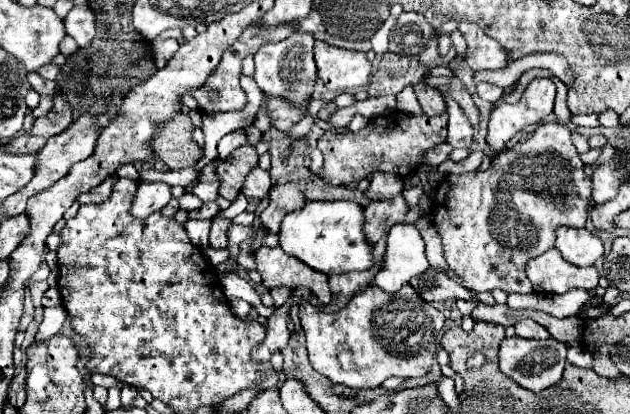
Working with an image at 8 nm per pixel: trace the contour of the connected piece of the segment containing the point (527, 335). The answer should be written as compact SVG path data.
M521 319L517 325L515 325L515 331L519 337L523 339L549 339L549 331L545 327L541 327L539 323L533 323L531 319Z

